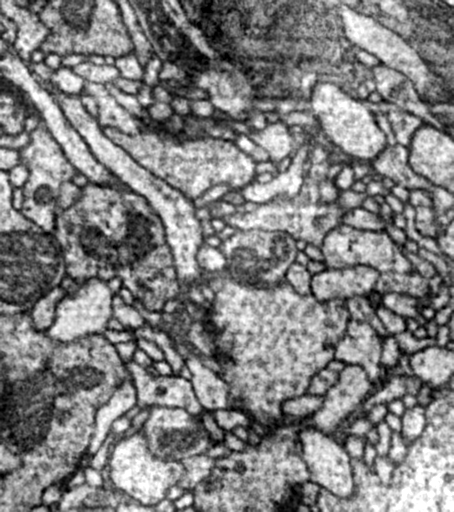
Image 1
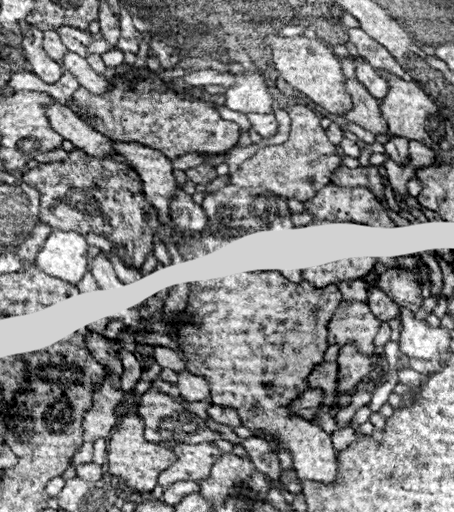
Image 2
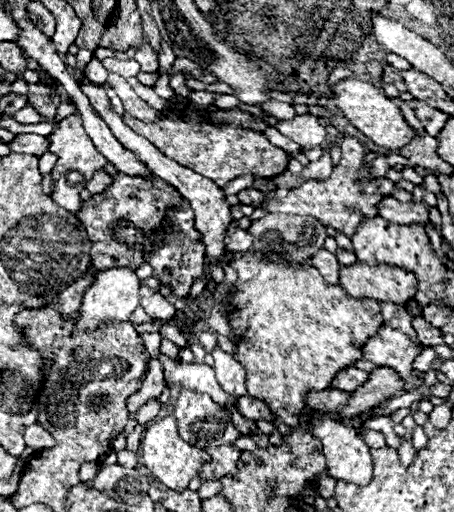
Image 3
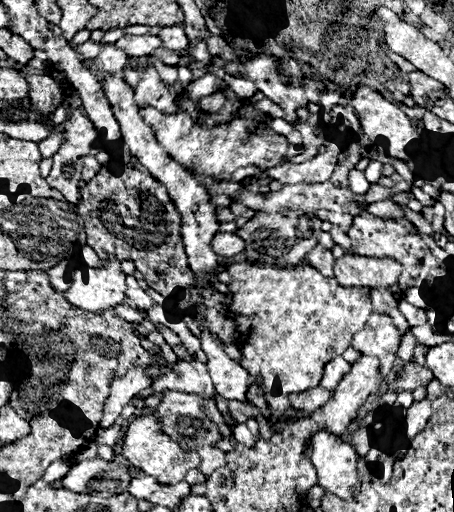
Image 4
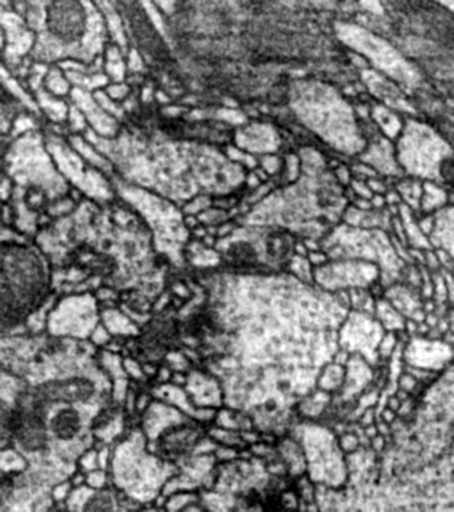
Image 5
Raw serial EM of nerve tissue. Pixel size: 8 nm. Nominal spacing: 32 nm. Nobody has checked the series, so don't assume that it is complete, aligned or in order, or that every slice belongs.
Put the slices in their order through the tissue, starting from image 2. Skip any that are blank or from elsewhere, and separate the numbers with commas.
2, 5, 3, 1, 4

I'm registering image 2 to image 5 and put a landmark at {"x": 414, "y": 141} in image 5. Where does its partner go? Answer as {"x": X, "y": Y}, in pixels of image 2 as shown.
{"x": 400, "y": 101}

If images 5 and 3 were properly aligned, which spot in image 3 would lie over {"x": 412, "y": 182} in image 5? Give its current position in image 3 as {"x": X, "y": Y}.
{"x": 451, "y": 174}

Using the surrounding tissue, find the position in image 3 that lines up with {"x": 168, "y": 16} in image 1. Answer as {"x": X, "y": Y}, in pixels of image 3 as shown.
{"x": 179, "y": 10}

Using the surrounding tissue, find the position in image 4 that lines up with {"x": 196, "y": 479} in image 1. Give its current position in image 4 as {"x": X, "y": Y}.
{"x": 212, "y": 470}

